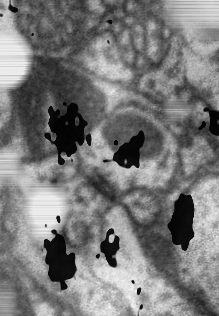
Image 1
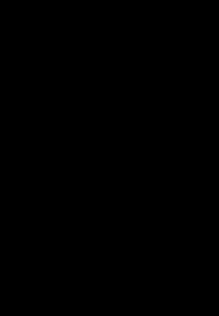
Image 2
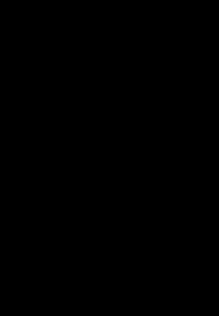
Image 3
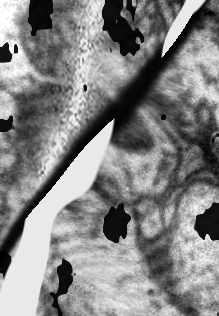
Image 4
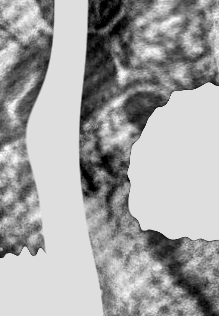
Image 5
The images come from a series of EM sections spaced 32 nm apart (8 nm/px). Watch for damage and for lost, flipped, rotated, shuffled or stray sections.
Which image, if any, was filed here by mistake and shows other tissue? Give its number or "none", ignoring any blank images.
none

